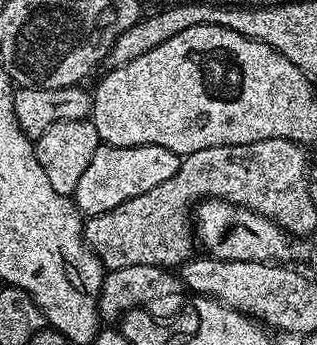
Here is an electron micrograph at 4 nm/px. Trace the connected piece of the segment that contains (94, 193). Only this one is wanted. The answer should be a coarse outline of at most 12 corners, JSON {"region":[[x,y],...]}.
{"region":[[163,146],[95,150],[72,201],[86,217],[155,190],[182,157]]}

